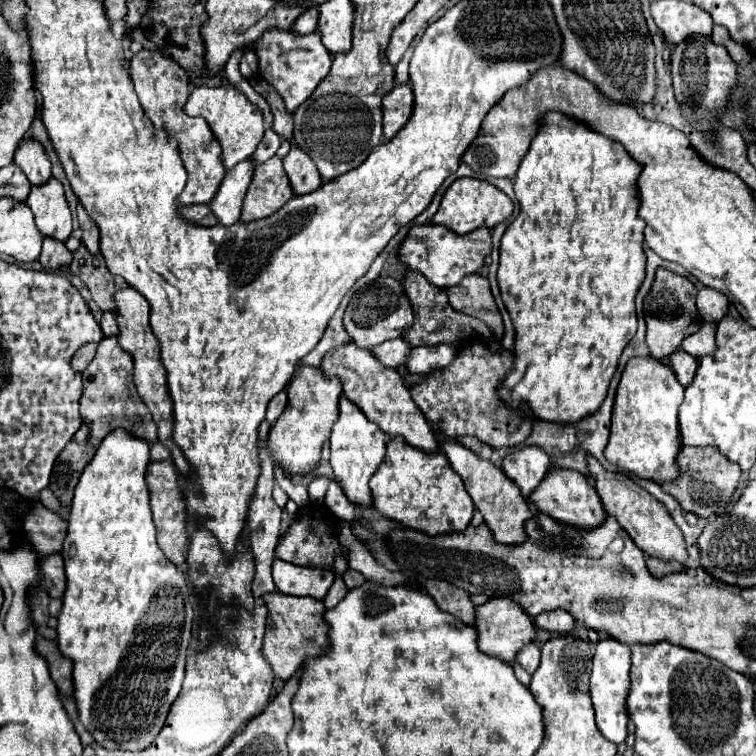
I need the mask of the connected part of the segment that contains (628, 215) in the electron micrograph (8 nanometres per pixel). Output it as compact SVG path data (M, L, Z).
M546 113L540 123L540 131L534 137L530 151L520 163L520 169L514 179L514 193L520 203L518 217L508 225L506 233L502 235L500 245L500 267L498 267L498 285L502 293L502 301L510 313L510 319L516 329L516 341L514 341L514 365L512 371L502 379L500 399L510 405L512 409L520 409L522 405L528 407L528 413L532 419L548 421L548 423L576 423L592 413L596 413L606 399L606 391L610 385L610 379L618 367L618 359L624 351L624 347L630 343L630 339L636 333L636 309L634 309L634 297L638 293L640 283L644 281L644 265L646 255L642 249L644 241L644 221L638 217L638 197L636 197L636 177L638 171L642 171L642 165L628 157L626 149L610 137L604 137L600 133L592 133L586 125L578 123L572 117L566 117L564 113Z

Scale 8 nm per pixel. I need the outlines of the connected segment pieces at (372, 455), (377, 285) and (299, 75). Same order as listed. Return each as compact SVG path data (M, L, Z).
M340 397L340 405L338 405L338 421L332 427L332 457L330 457L330 465L334 469L334 475L338 479L338 483L342 485L346 497L360 507L372 507L372 491L368 487L370 477L376 473L376 469L380 467L380 463L384 461L384 453L386 453L386 433L376 425L370 423L364 413L352 403L348 401L348 397Z
M380 275L376 281L364 285L358 289L344 313L344 329L348 337L362 349L372 349L388 339L396 339L402 335L402 331L414 321L414 313L410 307L410 301L402 289L402 283L394 277Z
M270 29L262 35L262 39L254 43L254 51L258 55L260 79L264 79L276 89L276 93L284 99L288 113L294 113L294 109L312 95L312 91L328 75L332 65L332 57L322 45L322 39L316 31L308 35L296 35L292 31Z

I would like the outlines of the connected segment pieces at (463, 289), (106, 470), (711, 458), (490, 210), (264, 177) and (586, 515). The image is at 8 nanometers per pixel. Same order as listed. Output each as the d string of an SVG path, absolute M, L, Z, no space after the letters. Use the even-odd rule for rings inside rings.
M472 273L470 277L464 277L458 283L458 287L454 285L446 293L448 293L450 305L456 311L484 321L496 333L496 337L502 337L502 333L504 333L502 317L498 313L498 307L494 303L486 277Z
M116 429L102 441L102 447L98 447L76 485L62 547L66 591L56 627L58 649L74 663L74 701L80 721L96 745L104 749L142 751L162 731L170 705L182 689L184 657L198 607L184 571L174 567L156 543L146 485L148 453L150 445L146 441L134 439L122 429Z
M686 447L678 455L678 465L682 469L682 475L678 481L662 483L662 489L670 493L684 511L690 511L702 519L708 519L712 515L718 515L724 511L724 507L734 499L736 487L742 477L740 465L734 465L734 461L726 459L718 449L714 447Z
M456 179L448 191L444 193L442 197L442 203L440 203L440 209L438 213L434 215L432 223L436 225L444 225L448 229L452 229L454 233L458 235L464 235L464 233L470 233L478 227L496 227L498 223L506 221L514 211L514 203L508 195L504 195L500 189L496 189L494 185L486 183L486 181L478 181L478 179Z
M274 155L272 159L254 169L252 183L244 197L240 221L250 223L266 219L272 213L276 213L284 203L288 203L292 197L294 191L282 167L282 159Z
M552 469L542 485L530 495L530 503L534 505L536 511L550 515L558 523L574 525L576 529L596 529L606 521L606 511L602 509L602 501L594 489L594 485L578 471L568 471L568 469Z

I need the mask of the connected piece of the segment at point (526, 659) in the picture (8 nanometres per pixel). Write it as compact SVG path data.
M536 643L526 645L526 649L518 651L516 661L532 675L536 671L536 667L538 667L538 661L540 661L540 645L536 645Z

